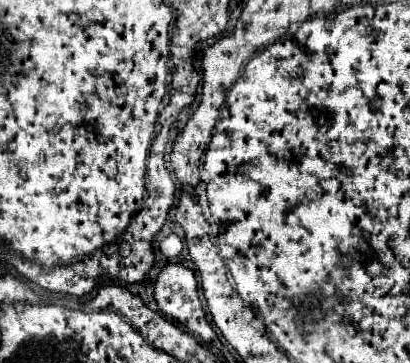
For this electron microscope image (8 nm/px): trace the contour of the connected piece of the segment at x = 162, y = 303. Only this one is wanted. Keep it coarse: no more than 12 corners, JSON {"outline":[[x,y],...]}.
{"outline":[[167,265],[155,301],[205,341],[209,323],[191,269]]}

